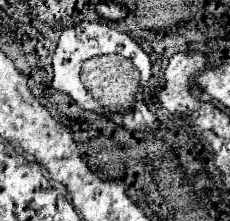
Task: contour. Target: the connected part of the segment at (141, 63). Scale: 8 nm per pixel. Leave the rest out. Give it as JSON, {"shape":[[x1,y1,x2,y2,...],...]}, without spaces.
{"shape":[[144,50,141,54,133,58,133,63,140,73,140,81,149,81,152,76,150,57]]}

